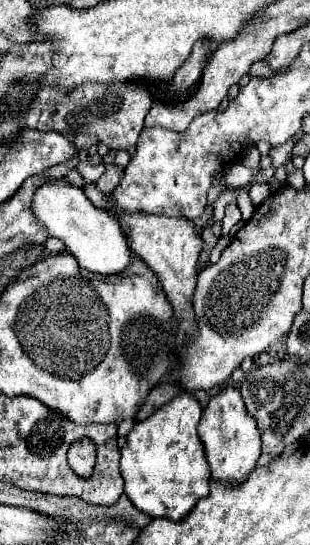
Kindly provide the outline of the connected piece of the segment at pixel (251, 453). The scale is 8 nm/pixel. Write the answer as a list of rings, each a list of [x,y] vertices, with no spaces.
[[[235,386],[223,388],[217,396],[213,396],[203,410],[201,422],[199,422],[199,438],[203,440],[207,462],[211,468],[211,476],[219,482],[227,484],[239,484],[243,482],[249,472],[255,468],[259,456],[261,456],[261,438],[259,430],[255,426],[255,420],[245,410],[241,392]]]

